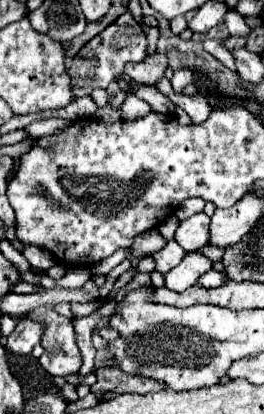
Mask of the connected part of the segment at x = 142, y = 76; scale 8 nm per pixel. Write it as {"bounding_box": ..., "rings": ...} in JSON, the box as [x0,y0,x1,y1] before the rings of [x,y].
{"bounding_box":[124,53,168,85],"rings":[[[154,53],[154,55],[146,57],[140,63],[128,63],[126,69],[124,69],[124,73],[130,77],[132,83],[138,83],[138,85],[156,85],[158,79],[164,77],[166,67],[168,67],[166,55]]]}

